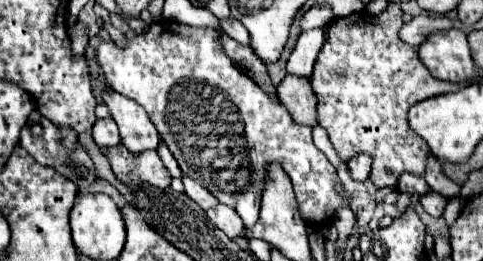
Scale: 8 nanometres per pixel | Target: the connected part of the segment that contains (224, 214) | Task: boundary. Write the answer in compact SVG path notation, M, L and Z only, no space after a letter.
M217 205L217 207L213 207L213 209L207 209L207 217L211 219L211 223L217 227L217 229L221 229L227 237L239 237L241 235L241 231L243 231L243 221L239 219L239 215L231 209L231 207L227 207L227 205Z

